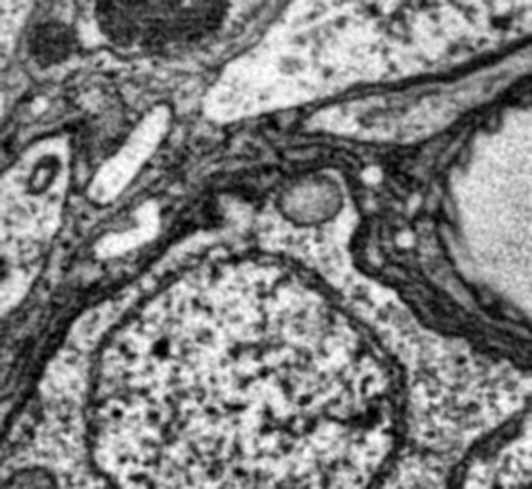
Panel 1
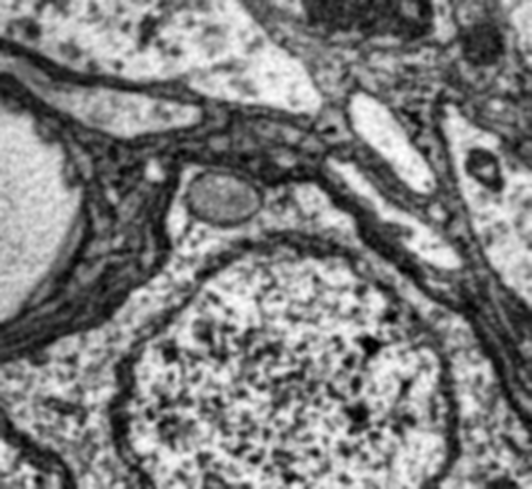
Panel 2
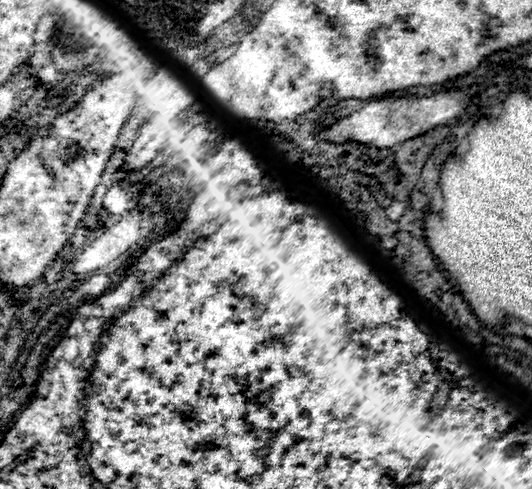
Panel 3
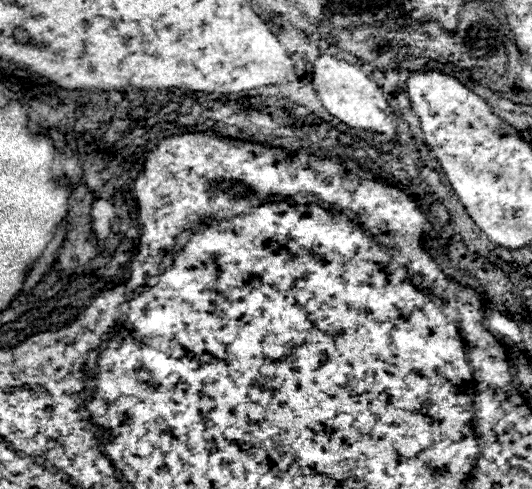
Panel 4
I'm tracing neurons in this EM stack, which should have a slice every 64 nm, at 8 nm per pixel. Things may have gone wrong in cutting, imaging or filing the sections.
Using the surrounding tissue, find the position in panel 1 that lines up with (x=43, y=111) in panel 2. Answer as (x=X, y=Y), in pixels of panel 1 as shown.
(x=488, y=111)

